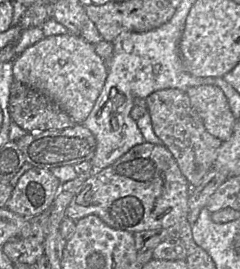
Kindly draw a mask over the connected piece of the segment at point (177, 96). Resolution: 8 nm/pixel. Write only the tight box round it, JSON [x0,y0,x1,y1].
[145,88,221,187]

